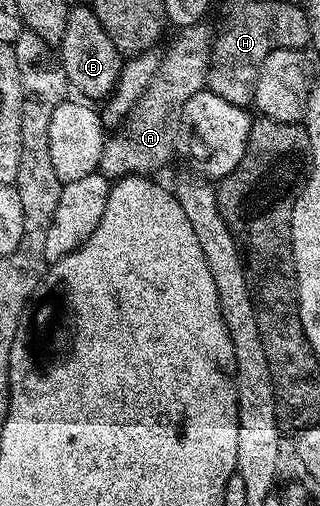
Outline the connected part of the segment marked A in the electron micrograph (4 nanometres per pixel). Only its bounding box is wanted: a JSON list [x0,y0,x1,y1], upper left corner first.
[98,22,213,182]

